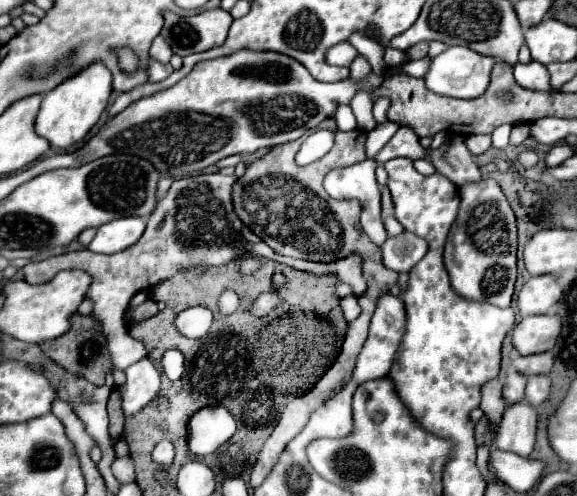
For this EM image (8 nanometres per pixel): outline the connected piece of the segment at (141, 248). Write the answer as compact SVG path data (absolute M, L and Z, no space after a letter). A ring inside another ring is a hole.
M212 173L212 175L198 175L198 177L186 177L186 179L180 179L180 181L174 181L172 187L168 189L166 197L162 197L156 205L156 209L150 213L148 217L148 225L146 225L146 231L144 235L140 237L140 241L136 241L132 247L116 253L116 255L98 255L98 253L92 253L88 249L82 249L82 251L74 251L74 253L64 253L64 255L58 255L58 257L50 257L50 259L44 259L44 261L38 261L38 263L30 263L26 265L22 271L24 271L24 279L28 283L44 283L44 281L50 281L56 273L64 271L64 269L82 269L86 271L88 275L92 275L92 287L88 291L88 297L94 301L94 317L102 323L102 333L106 337L106 343L108 343L108 351L111 355L113 368L121 371L125 371L130 365L138 362L140 359L147 355L147 351L138 341L138 339L132 339L128 335L128 329L122 321L124 313L126 313L126 307L130 303L130 299L138 293L138 291L150 291L156 283L172 277L178 269L189 269L195 268L198 273L203 272L210 266L226 265L242 255L258 255L258 257L266 257L266 259L272 259L272 261L278 261L278 263L286 263L294 269L302 269L302 271L312 271L316 275L324 275L324 273L336 273L340 277L342 283L348 283L352 287L352 293L356 297L360 297L364 291L366 291L366 281L364 281L364 275L362 275L362 257L358 253L352 253L344 259L338 259L338 261L330 261L330 263L314 263L314 261L302 261L302 259L292 259L292 257L284 257L284 255L278 255L274 253L258 235L254 235L234 213L232 209L232 185L234 185L236 177L226 177L226 175L220 175L220 173ZM192 217L204 217L204 225L216 225L216 246L212 245L212 237L210 237L210 245L203 244L201 246L192 247Z

